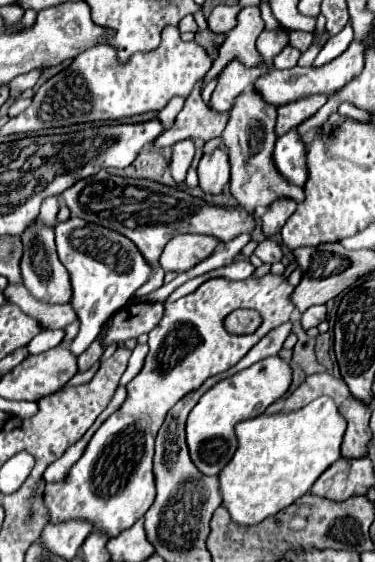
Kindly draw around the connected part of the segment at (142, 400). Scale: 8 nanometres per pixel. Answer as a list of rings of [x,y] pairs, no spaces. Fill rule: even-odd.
[[[274,274],[240,282],[214,278],[176,302],[164,302],[164,318],[148,334],[150,352],[140,374],[126,384],[128,396],[124,404],[96,430],[68,476],[60,482],[46,484],[44,506],[50,512],[50,522],[86,520],[94,524],[94,530],[116,536],[140,520],[156,496],[152,474],[154,438],[168,410],[190,390],[198,388],[208,376],[224,372],[242,360],[272,328],[290,320],[294,310],[290,304],[292,290],[294,288],[284,276]],[[239,308],[260,312],[262,324],[256,332],[234,336],[224,330],[222,320]]]

